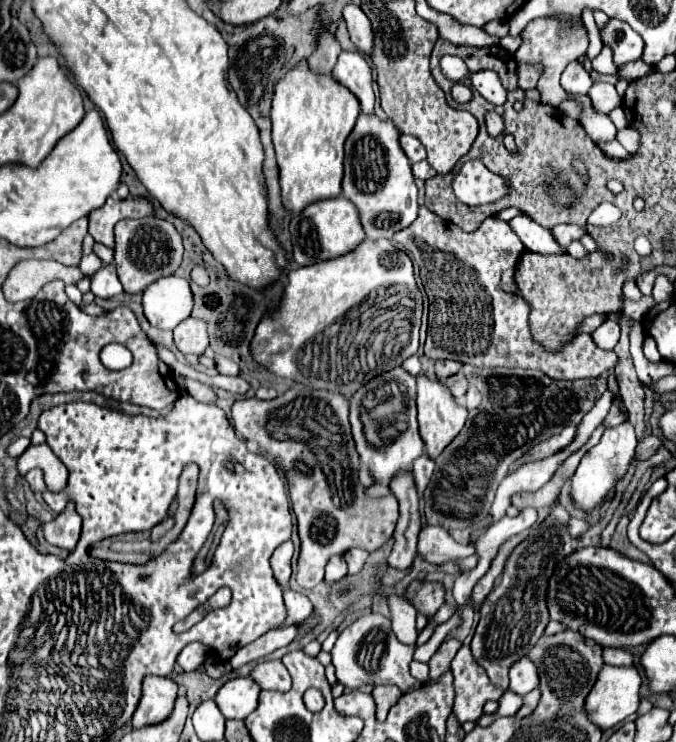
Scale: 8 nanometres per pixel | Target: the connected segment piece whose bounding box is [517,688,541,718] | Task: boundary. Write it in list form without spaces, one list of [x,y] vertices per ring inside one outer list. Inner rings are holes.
[[[535,688],[531,694],[527,694],[527,696],[523,696],[523,706],[521,706],[521,710],[517,712],[517,718],[525,718],[525,716],[529,716],[535,708],[537,708],[537,704],[539,704],[539,698],[541,698],[541,692],[539,692],[539,688]]]

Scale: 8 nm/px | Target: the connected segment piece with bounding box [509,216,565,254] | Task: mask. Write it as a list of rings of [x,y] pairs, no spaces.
[[[515,216],[509,224],[515,230],[515,234],[521,238],[527,250],[537,254],[565,254],[565,250],[557,244],[551,230],[539,226],[535,220],[527,216]]]

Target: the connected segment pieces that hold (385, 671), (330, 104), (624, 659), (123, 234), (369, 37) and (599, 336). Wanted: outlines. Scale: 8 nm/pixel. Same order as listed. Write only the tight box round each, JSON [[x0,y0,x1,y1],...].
[[331,614,421,694],[271,60,359,210],[603,648,633,666],[115,216,183,294],[343,4,373,56],[591,320,619,350]]

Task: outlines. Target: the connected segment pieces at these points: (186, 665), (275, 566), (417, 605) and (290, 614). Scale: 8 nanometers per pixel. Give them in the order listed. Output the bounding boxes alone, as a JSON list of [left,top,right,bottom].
[[177,642,209,672],[271,542,293,584],[405,580,445,618],[275,588,311,628]]

